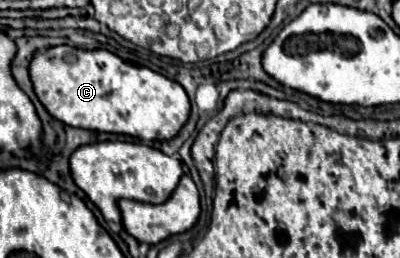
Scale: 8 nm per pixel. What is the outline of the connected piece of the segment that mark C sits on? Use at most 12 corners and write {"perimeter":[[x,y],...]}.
{"perimeter":[[104,49],[34,55],[46,111],[142,141],[190,117],[180,83]]}

